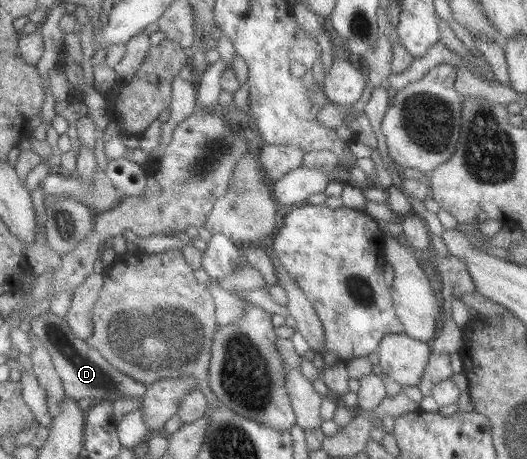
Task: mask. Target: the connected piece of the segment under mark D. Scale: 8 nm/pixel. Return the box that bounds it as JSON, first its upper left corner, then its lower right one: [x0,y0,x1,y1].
[30,312,149,403]

